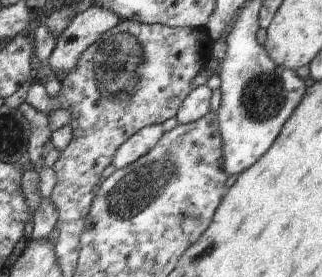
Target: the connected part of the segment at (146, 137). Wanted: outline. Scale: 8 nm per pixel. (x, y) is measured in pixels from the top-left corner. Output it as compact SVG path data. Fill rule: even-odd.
M150 125L133 134L114 152L112 165L116 170L120 170L138 162L155 147L163 133L161 125Z

